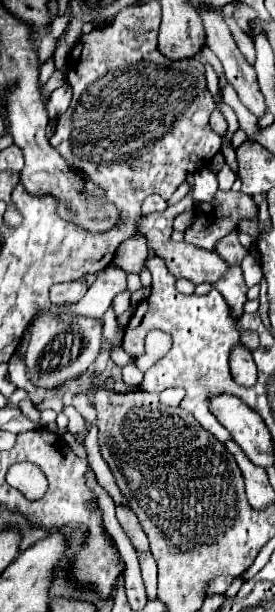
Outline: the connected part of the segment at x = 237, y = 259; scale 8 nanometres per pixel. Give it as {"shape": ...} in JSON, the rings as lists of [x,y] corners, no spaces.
{"shape":[[[229,232],[227,236],[223,236],[223,238],[217,242],[215,252],[217,252],[219,256],[223,256],[223,258],[227,260],[229,266],[235,264],[240,265],[243,256],[248,254],[248,250],[239,244],[239,240],[237,240],[237,232]]]}

